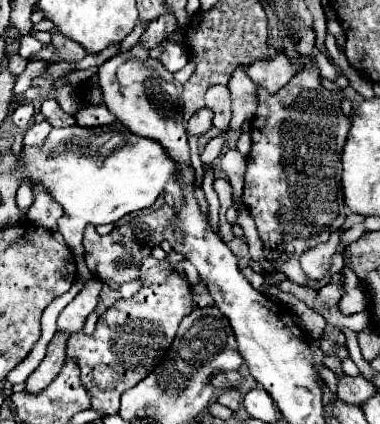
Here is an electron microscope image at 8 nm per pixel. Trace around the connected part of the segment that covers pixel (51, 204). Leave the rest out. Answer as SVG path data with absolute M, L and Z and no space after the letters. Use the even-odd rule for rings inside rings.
M37 192L35 202L27 210L27 220L35 226L47 228L51 232L57 230L57 220L63 216L61 206L47 194L47 192Z

